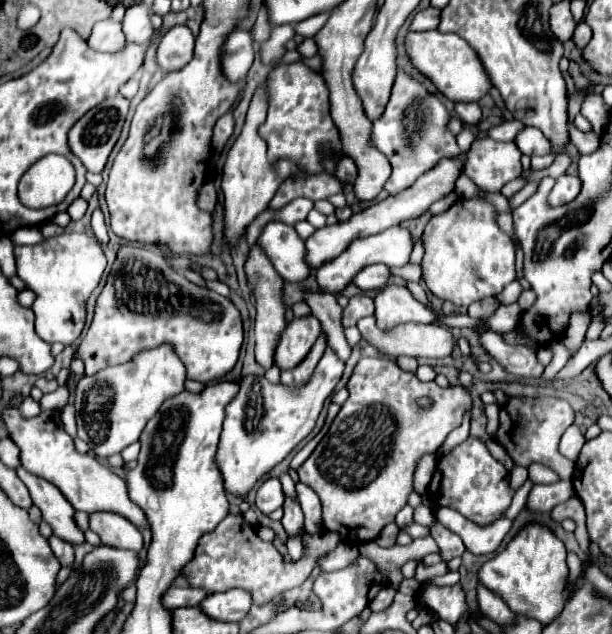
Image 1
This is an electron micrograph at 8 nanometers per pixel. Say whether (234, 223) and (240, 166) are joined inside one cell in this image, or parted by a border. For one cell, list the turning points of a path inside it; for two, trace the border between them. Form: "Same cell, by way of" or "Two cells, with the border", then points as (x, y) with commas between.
Same cell, by way of (237, 172)

